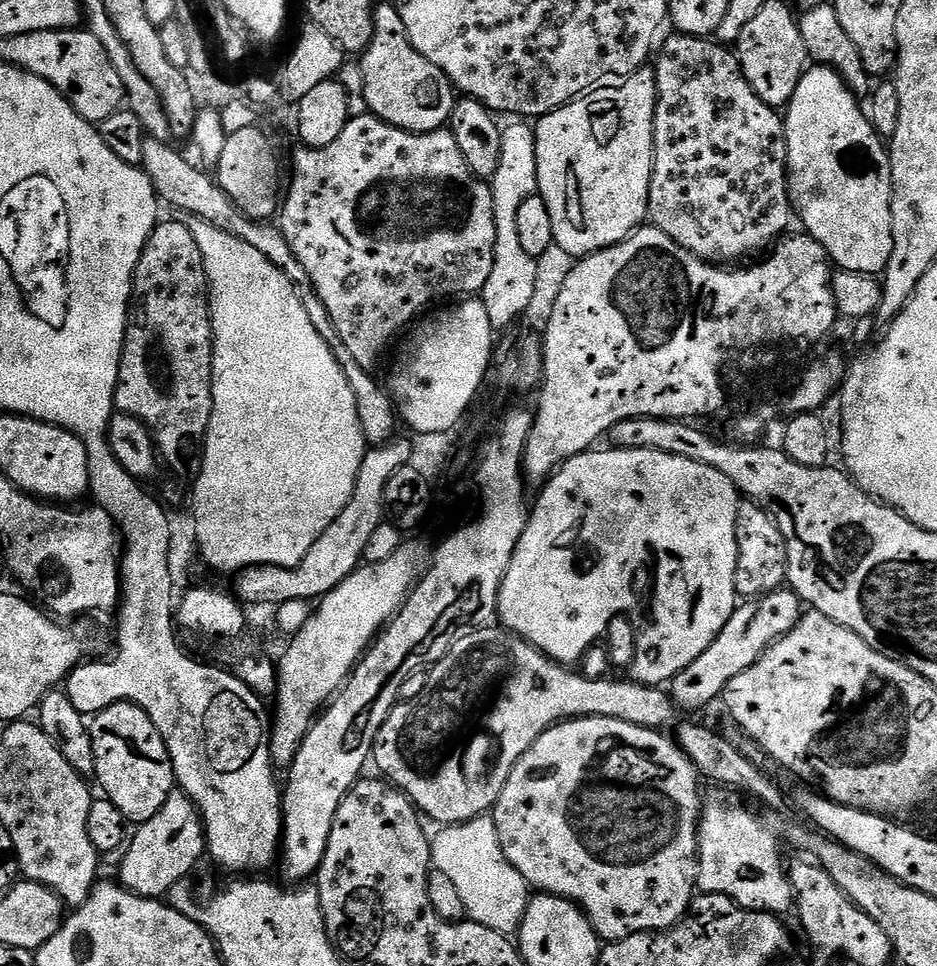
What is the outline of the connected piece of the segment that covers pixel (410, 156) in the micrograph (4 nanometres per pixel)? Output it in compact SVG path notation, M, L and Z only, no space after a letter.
M373 114L351 117L347 126L342 130L342 134L338 134L338 138L334 142L330 142L330 146L321 148L300 146L300 149L293 154L292 181L289 184L287 181L286 184L286 199L278 212L278 227L280 233L286 238L286 242L290 242L290 250L294 250L294 258L298 258L298 262L302 262L302 270L306 270L308 283L314 286L316 296L322 302L322 306L326 306L326 310L330 314L330 322L334 322L334 330L338 334L342 346L346 346L350 358L354 358L354 362L358 362L358 366L369 370L376 370L380 359L384 356L384 351L391 346L392 339L404 327L407 329L417 317L431 309L428 307L431 306L432 300L444 300L447 296L475 297L477 294L483 293L486 278L490 278L490 270L494 270L494 198L492 190L485 181L472 173L466 158L462 158L462 150L458 150L458 142L454 142L451 131L407 132L387 124Z

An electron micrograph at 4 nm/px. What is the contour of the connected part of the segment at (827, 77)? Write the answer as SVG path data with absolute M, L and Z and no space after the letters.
M812 66L798 82L798 90L794 90L794 98L782 116L788 143L788 193L792 199L792 211L799 223L800 220L804 223L803 231L813 236L828 252L829 261L846 272L868 268L868 216L856 212L856 180L848 180L848 176L840 172L840 164L836 164L836 156L840 156L844 148L856 144L856 112L861 107L857 93L848 87L836 69Z

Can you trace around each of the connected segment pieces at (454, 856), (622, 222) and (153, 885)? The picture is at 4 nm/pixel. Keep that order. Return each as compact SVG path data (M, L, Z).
M491 815L476 816L473 820L461 824L445 825L438 831L440 832L436 836L434 834L430 840L431 865L441 870L442 874L457 887L467 919L495 932L501 932L506 937L519 933L520 923L528 909L530 885L524 881L522 874L518 874L518 870L514 870L514 866L510 866L506 854L502 854L502 846L498 842L498 830L494 826Z
M645 66L623 81L621 88L600 86L595 90L575 99L571 104L562 106L550 114L535 121L536 153L538 154L538 195L546 202L550 210L550 222L554 222L554 244L572 258L591 256L604 248L613 248L628 239L645 223L648 214L648 191L652 181L652 135L654 134L654 114L656 113L656 74L651 67Z
M179 790L172 791L166 798L162 810L158 810L158 814L154 814L154 818L150 818L144 824L139 825L135 831L136 837L133 838L132 836L123 849L124 861L120 864L118 880L123 887L130 889L139 896L167 897L170 886L174 886L174 882L193 875L192 867L199 862L200 855L203 857L206 852L204 822L200 818L200 812L196 809L196 805L189 800L188 795Z

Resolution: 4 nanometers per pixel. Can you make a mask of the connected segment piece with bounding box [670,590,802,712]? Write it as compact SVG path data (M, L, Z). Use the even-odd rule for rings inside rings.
M777 590L770 592L766 596L757 596L749 599L747 602L741 603L737 607L735 614L730 618L730 622L726 622L726 626L718 634L718 638L714 638L714 642L702 654L698 654L698 658L694 658L694 662L690 662L690 666L686 666L681 672L670 681L670 695L673 704L677 709L684 708L694 712L698 708L704 708L707 704L712 704L715 700L719 701L723 697L724 691L728 688L728 683L734 678L738 678L738 674L742 674L750 666L754 666L754 662L758 662L758 658L774 641L782 638L790 630L794 630L794 626L800 621L802 615L802 601L795 592L791 590Z

